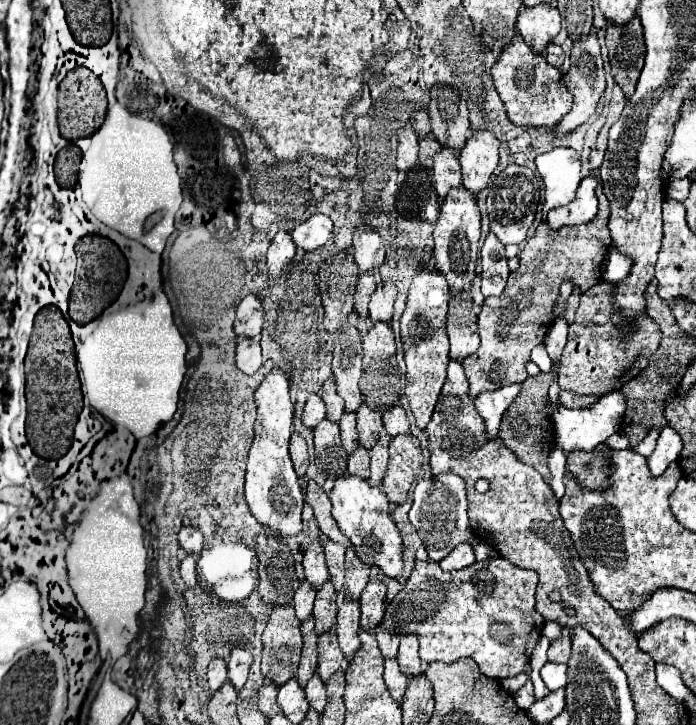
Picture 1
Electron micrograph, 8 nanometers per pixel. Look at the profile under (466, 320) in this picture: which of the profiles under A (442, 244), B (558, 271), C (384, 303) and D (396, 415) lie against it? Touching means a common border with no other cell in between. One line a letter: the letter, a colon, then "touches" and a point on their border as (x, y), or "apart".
A: touches (459, 292)
B: touches (479, 339)
C: apart
D: apart

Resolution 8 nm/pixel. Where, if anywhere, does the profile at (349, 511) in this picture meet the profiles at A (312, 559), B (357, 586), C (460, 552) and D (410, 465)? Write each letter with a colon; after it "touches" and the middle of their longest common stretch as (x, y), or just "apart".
A: apart
B: touches (363, 562)
C: apart
D: touches (386, 496)

